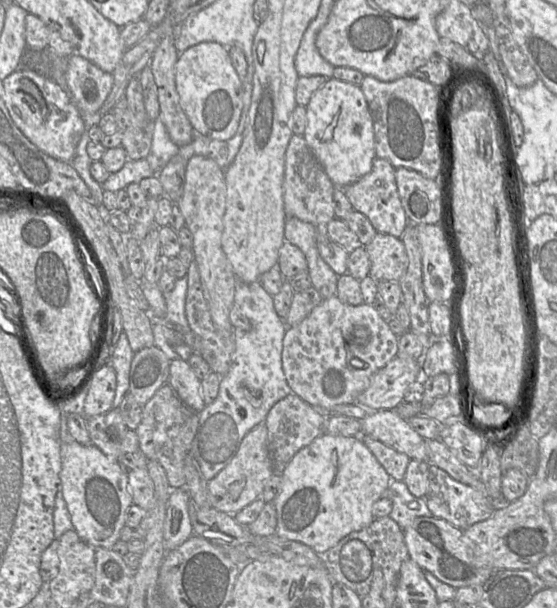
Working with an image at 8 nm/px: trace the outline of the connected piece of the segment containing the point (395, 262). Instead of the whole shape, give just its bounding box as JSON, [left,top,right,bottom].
[364,232,407,282]

